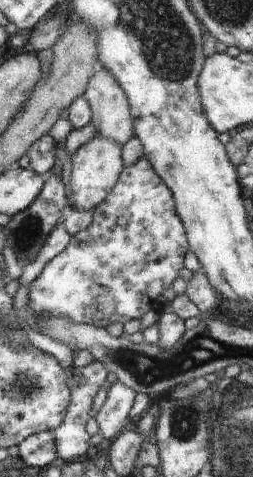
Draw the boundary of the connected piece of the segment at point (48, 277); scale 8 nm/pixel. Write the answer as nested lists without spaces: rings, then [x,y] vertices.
[[[143,156],[133,166],[123,167],[107,198],[92,210],[91,224],[76,232],[66,248],[30,283],[27,308],[41,316],[63,316],[75,323],[104,329],[115,322],[125,324],[141,318],[149,310],[162,312],[165,308],[157,296],[172,287],[189,249],[183,223],[174,210],[173,193]]]

